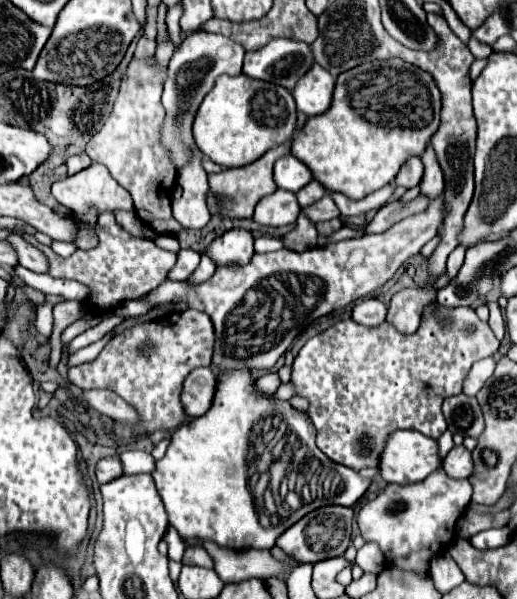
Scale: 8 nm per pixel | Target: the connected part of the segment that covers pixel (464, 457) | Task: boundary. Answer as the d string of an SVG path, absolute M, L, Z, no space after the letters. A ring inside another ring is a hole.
M463 445L453 447L443 459L443 469L451 479L469 479L473 475L471 453Z

